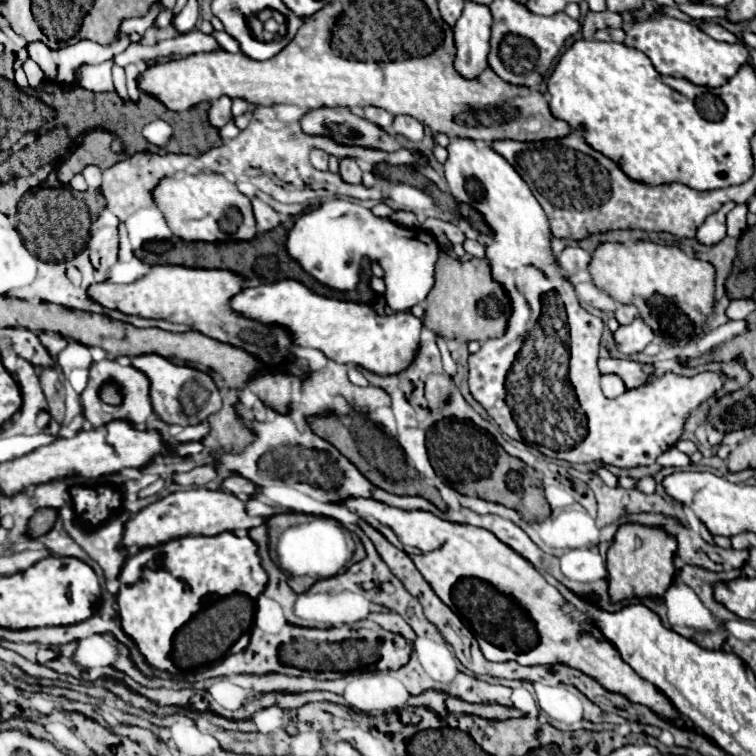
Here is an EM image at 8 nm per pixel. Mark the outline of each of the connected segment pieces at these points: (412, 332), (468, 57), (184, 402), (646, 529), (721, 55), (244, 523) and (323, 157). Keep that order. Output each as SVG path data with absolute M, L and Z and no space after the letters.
M280 280L274 286L260 284L256 288L246 288L232 298L232 308L264 324L286 326L298 346L316 348L330 360L354 364L380 376L404 372L420 350L422 320L412 316L412 312L380 316L368 304L320 296L296 280Z
M466 2L462 16L454 26L456 40L456 70L464 78L476 78L486 66L486 56L490 50L490 24L492 14L488 6L476 6L476 2Z
M142 354L134 358L134 368L142 370L150 378L150 400L154 412L168 424L200 424L210 414L222 408L222 398L212 382L212 378L200 370L178 366L168 362L168 358L160 358L158 354Z
M622 524L608 548L608 580L612 600L624 600L632 596L664 596L668 586L674 582L674 556L676 556L676 536L668 534L664 526L644 526L644 524Z
M662 16L660 20L648 18L644 22L632 24L626 30L624 44L644 52L662 76L684 78L696 86L708 86L708 88L724 86L740 70L740 66L748 62L748 52L744 46L716 42L714 38L706 36L700 28L670 16Z
M194 488L186 492L174 492L138 514L134 514L124 528L124 546L130 548L132 544L146 548L146 546L158 546L168 540L188 536L188 534L202 534L202 536L216 536L220 532L238 532L246 534L250 528L266 524L266 516L250 516L246 512L246 500L236 498L230 492L224 490L206 490L206 488Z
M314 148L314 150L310 152L310 162L312 162L314 168L318 168L318 170L328 170L328 154L326 154L324 150Z

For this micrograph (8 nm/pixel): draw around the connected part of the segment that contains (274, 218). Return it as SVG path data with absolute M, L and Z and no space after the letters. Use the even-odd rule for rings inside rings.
M252 198L252 208L254 208L258 232L274 230L274 228L280 224L280 214L278 214L276 210L272 210L272 208L270 208L266 202L262 202L260 198Z

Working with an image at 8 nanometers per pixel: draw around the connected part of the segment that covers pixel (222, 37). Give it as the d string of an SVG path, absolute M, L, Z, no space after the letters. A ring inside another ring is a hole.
M214 32L212 36L218 40L218 44L220 44L222 50L228 50L228 52L238 52L240 50L240 44L230 34L226 34L226 32Z

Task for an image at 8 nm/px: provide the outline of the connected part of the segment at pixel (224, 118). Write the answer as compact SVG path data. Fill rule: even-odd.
M228 96L218 98L216 102L212 102L212 108L208 113L208 120L212 126L222 128L232 118L231 113L232 100Z

